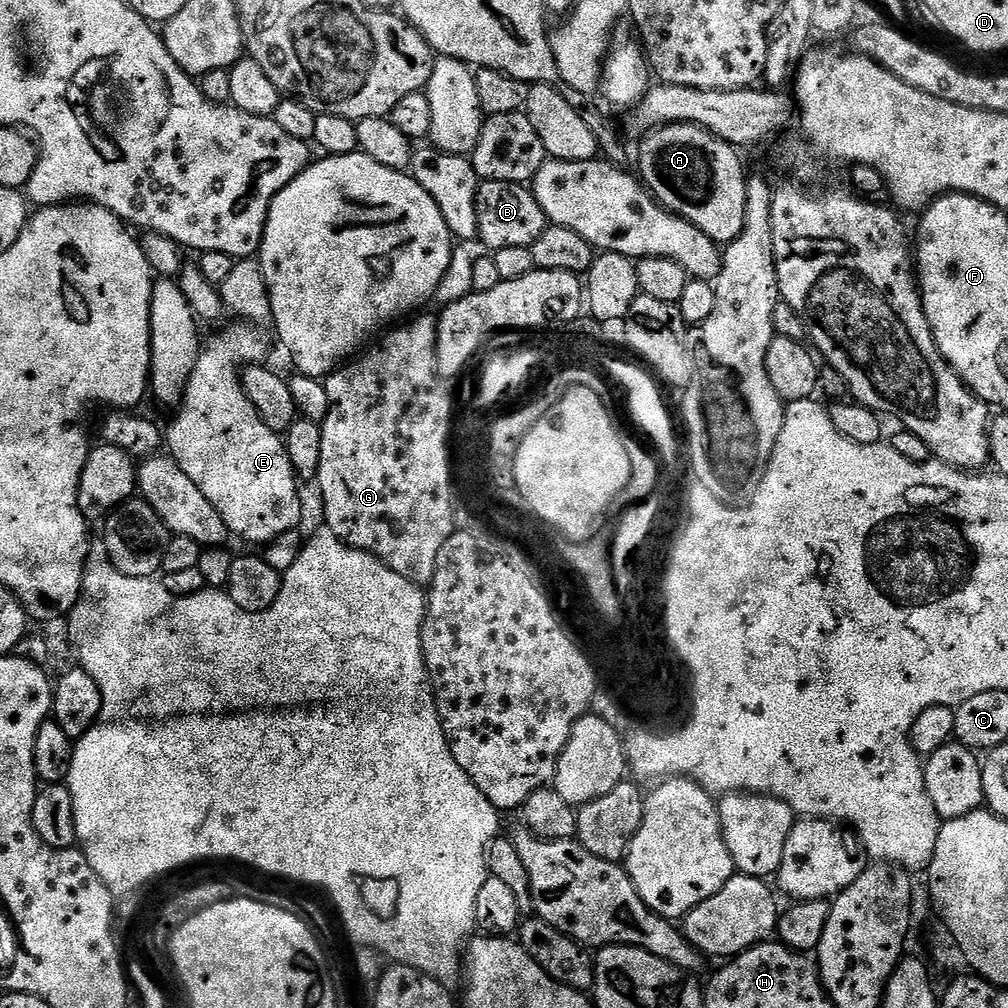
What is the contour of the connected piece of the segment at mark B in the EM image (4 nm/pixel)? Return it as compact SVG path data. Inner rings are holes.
M481 180L476 191L478 210L478 240L484 243L489 253L506 250L506 246L531 248L544 231L549 228L547 214L538 206L538 198L531 187L514 182L494 182Z

